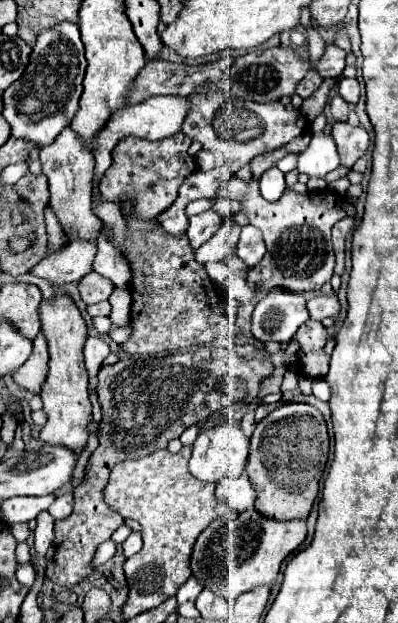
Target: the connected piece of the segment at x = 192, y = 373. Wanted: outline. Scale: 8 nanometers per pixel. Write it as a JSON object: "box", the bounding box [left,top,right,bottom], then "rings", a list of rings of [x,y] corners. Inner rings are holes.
{"box":[47,347,273,589],"rings":[[[199,347],[195,351],[187,351],[187,353],[177,353],[177,355],[169,355],[163,359],[121,359],[115,365],[107,365],[101,367],[97,379],[97,395],[99,395],[99,403],[101,403],[101,423],[99,423],[99,447],[93,451],[91,459],[87,461],[87,471],[85,471],[85,479],[79,487],[73,489],[75,493],[75,507],[73,513],[55,523],[55,541],[53,547],[49,547],[47,551],[47,577],[65,589],[71,589],[73,585],[77,585],[79,581],[83,581],[85,577],[91,575],[93,567],[91,567],[91,559],[97,551],[97,547],[111,538],[111,533],[123,525],[123,517],[109,509],[103,501],[103,487],[107,485],[109,479],[109,471],[121,463],[123,459],[139,459],[145,455],[151,455],[159,449],[165,449],[167,443],[171,439],[177,439],[185,427],[191,427],[199,421],[205,421],[211,413],[215,411],[223,411],[229,409],[233,405],[249,405],[251,401],[255,401],[255,397],[259,395],[259,387],[261,381],[265,377],[269,377],[273,373],[273,363],[263,359],[243,359],[239,355],[235,355],[229,349],[223,347]]]}

